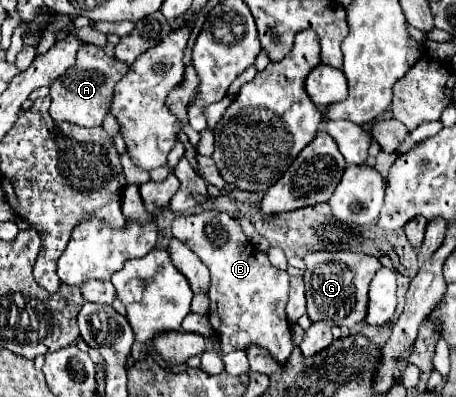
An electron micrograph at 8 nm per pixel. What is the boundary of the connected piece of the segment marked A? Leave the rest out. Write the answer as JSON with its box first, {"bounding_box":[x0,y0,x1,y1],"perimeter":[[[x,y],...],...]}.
{"bounding_box":[50,44,128,126],"perimeter":[[[82,44],[78,50],[78,58],[74,68],[66,72],[66,76],[56,78],[50,86],[50,96],[52,96],[52,106],[50,106],[50,116],[56,122],[72,122],[78,126],[100,126],[102,120],[108,114],[108,106],[112,102],[112,90],[116,82],[128,72],[128,64],[118,62],[116,58],[108,58],[102,48],[94,44]]]}

